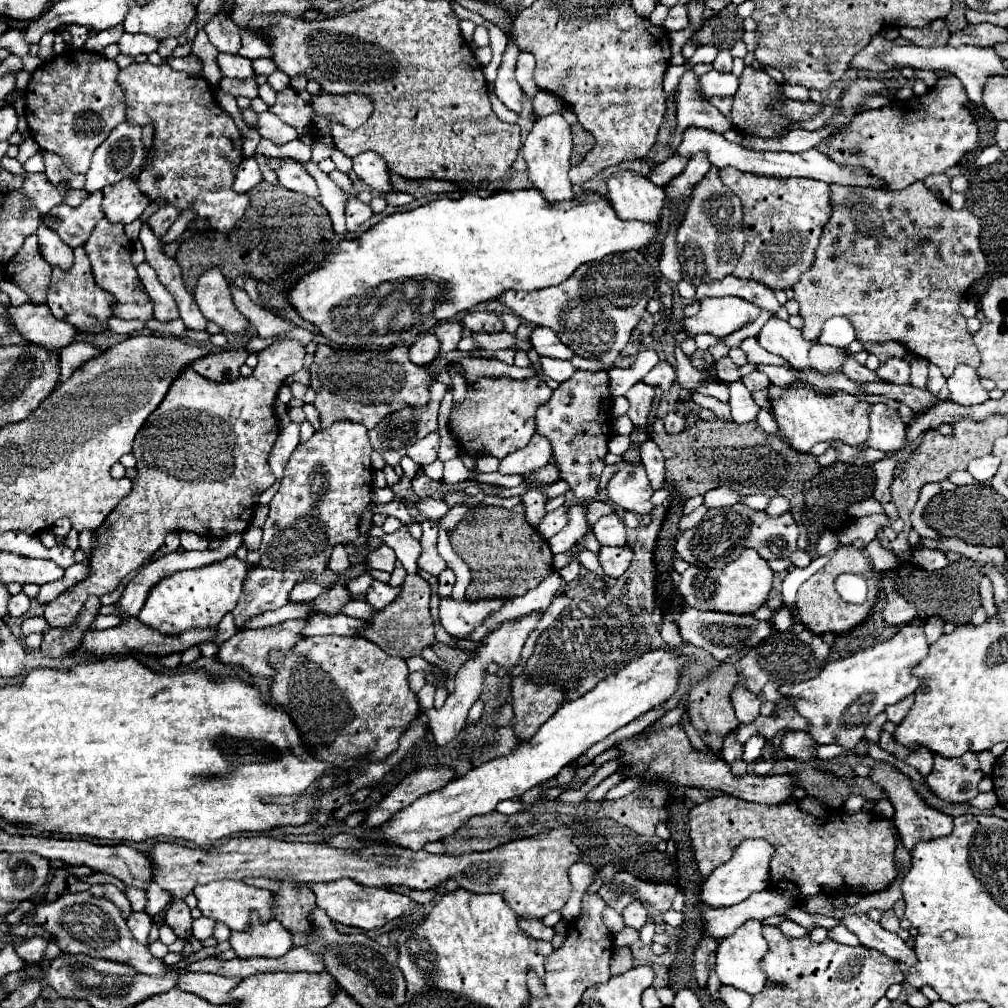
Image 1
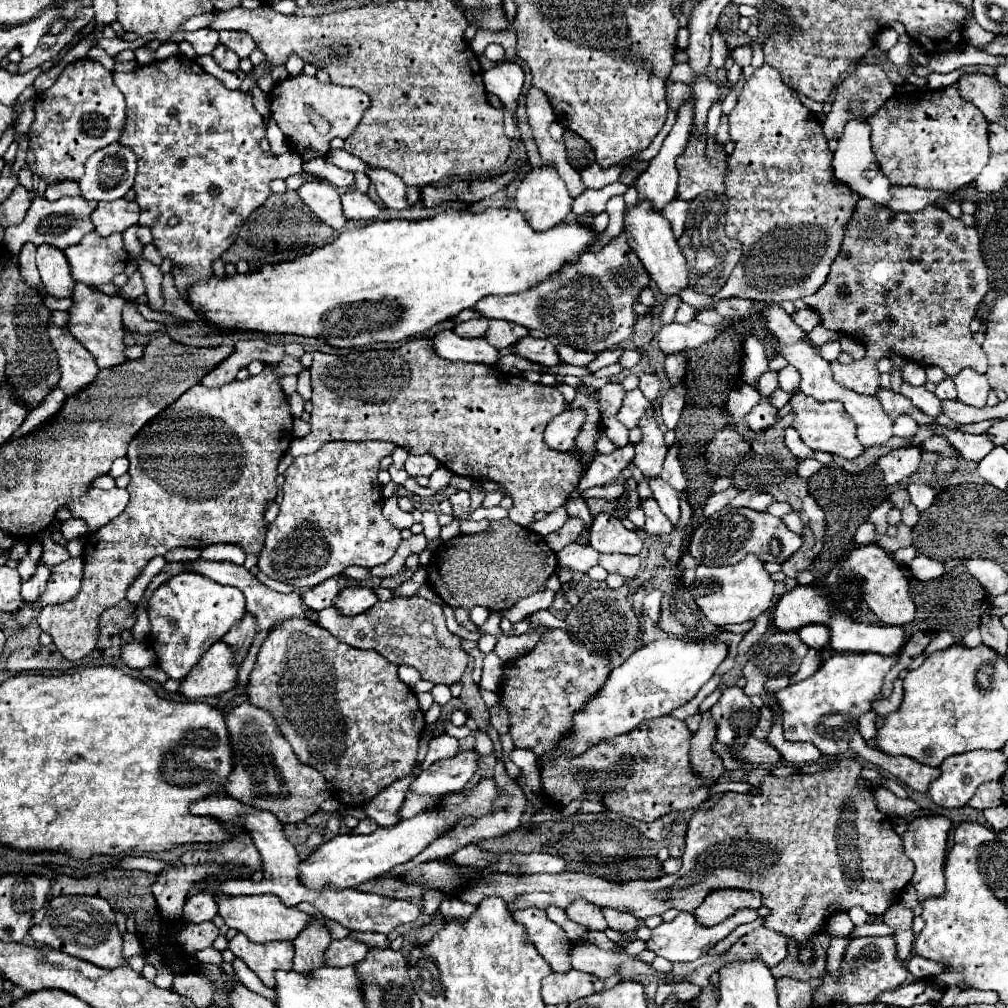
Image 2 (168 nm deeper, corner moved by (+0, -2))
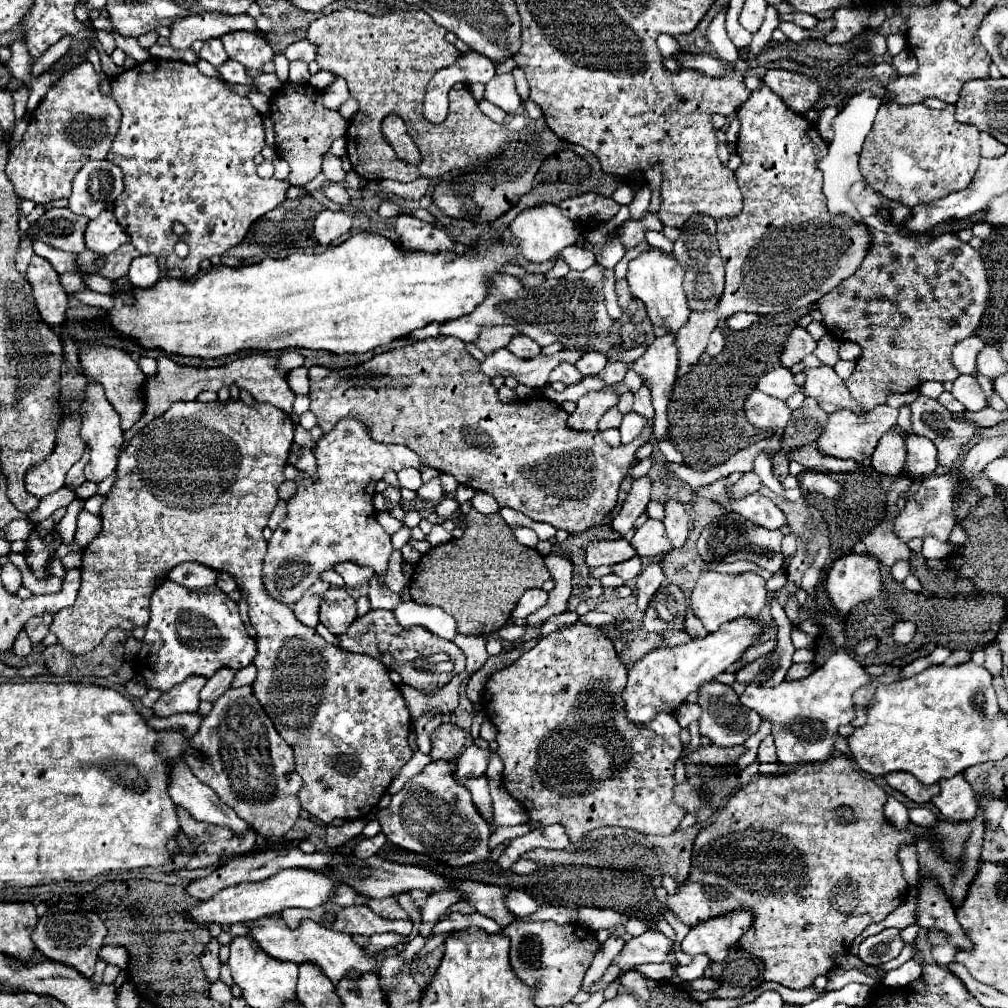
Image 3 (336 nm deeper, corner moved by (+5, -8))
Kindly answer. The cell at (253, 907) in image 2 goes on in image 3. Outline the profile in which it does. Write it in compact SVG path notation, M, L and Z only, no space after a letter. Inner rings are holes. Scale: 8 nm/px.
M271 915L271 917L263 917L259 921L249 921L247 923L247 935L271 957L281 959L281 961L295 961L299 963L315 963L317 967L321 967L321 971L333 981L337 983L349 969L355 969L357 973L367 973L367 971L375 971L375 959L367 957L361 949L361 945L357 945L349 933L339 933L333 929L327 929L315 921L301 921L301 925L297 929L291 929L285 925L285 921L279 915Z

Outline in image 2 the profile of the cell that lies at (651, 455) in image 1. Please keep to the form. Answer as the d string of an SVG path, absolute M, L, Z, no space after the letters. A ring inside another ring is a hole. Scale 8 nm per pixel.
M652 479L650 489L652 489L654 499L660 505L662 513L676 527L678 525L678 519L680 519L680 493L674 487L670 487L664 479Z

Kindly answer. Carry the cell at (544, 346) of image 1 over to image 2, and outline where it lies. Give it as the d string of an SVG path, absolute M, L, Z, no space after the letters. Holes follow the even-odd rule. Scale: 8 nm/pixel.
M560 345L560 357L564 359L564 363L568 365L590 365L596 359L598 353L592 351L580 351L568 345Z

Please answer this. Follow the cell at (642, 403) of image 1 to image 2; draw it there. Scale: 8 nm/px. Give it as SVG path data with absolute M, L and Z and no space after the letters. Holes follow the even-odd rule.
M644 417L640 421L640 431L644 435L642 443L636 445L636 457L634 465L642 471L642 475L650 481L660 477L662 463L666 457L666 445L664 445L664 433L656 425L654 417Z

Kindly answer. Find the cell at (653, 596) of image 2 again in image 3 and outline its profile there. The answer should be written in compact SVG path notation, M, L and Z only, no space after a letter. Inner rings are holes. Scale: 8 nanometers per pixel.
M651 563L649 567L643 569L643 573L637 577L637 605L639 605L639 611L645 611L651 597L661 587L661 583L663 583L663 573L661 573L661 567L657 563Z

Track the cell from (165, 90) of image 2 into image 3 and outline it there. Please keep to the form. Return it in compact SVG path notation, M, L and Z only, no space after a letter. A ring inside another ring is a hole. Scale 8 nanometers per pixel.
M151 57L113 77L111 97L117 101L123 117L107 159L121 167L125 179L125 191L117 197L113 213L143 255L157 255L161 271L179 269L183 279L191 279L199 273L203 259L223 255L241 243L251 223L285 199L285 191L289 189L287 179L261 179L255 171L253 157L265 147L263 117L253 109L247 97L233 93L219 79L207 77L195 65L183 61ZM173 221L183 223L187 233L177 237L171 231ZM177 241L189 245L185 259L173 253Z

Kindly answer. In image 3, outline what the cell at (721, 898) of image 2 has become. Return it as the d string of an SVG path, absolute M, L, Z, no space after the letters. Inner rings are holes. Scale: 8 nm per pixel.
M745 909L739 913L725 913L723 917L711 917L711 921L701 921L691 927L687 937L681 941L681 949L691 955L707 953L711 961L723 961L727 957L727 949L737 945L751 921L753 917Z

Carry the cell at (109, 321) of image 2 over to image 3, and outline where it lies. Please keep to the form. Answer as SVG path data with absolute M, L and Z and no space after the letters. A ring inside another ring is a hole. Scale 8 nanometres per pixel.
M83 345L79 349L79 361L87 373L89 379L97 381L103 385L105 395L109 399L109 403L113 405L113 409L119 413L121 417L121 427L123 431L129 429L141 415L143 415L143 395L141 395L141 385L145 381L143 371L139 369L139 365L133 361L133 357L117 347L105 347L105 345Z

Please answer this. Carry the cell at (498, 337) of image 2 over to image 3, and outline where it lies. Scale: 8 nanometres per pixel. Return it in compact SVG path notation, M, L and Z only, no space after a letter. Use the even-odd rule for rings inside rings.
M521 333L511 339L511 345L507 345L507 349L509 349L511 353L515 353L517 357L521 357L521 359L537 357L539 351L541 351L541 347L539 347L535 341L531 341L529 337L525 337L525 335L521 335Z

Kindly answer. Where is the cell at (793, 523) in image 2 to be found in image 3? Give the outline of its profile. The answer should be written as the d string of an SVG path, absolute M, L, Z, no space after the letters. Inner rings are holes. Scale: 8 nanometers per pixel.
M789 533L789 535L785 535L783 537L783 545L781 545L781 553L783 553L783 557L785 557L785 561L789 561L793 555L795 555L795 551L797 551L797 535L795 533Z

